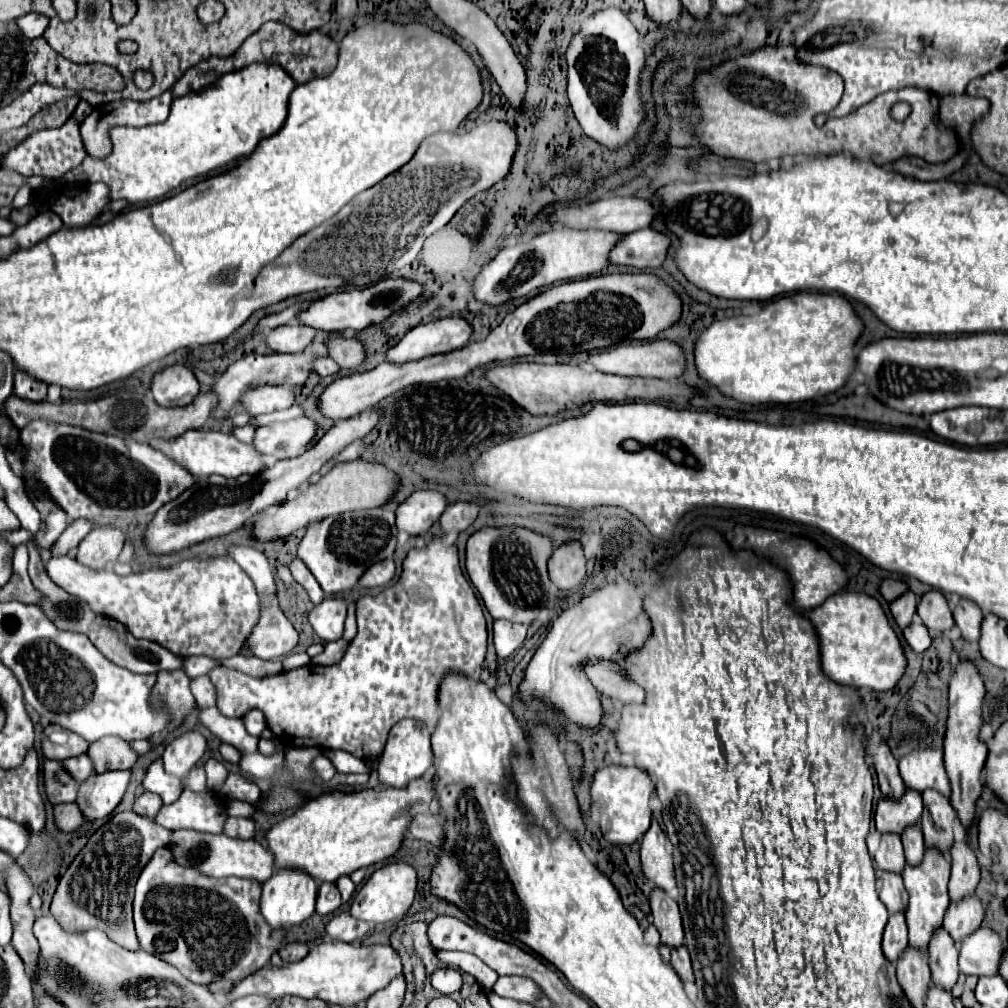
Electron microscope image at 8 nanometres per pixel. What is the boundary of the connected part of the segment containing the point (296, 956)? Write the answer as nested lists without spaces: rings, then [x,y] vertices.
[[[291,942],[291,944],[285,944],[281,950],[279,950],[279,956],[283,962],[297,962],[301,960],[305,954],[309,952],[309,946],[303,944],[303,942]]]

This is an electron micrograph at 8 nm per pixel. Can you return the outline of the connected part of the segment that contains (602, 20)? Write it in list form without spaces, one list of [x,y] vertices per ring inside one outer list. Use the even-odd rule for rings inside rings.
[[[611,6],[591,12],[581,22],[579,30],[573,34],[569,48],[565,52],[565,60],[567,60],[567,94],[581,128],[585,130],[587,136],[605,144],[607,148],[619,148],[637,132],[637,126],[643,122],[643,106],[637,98],[637,82],[639,72],[645,64],[645,52],[639,44],[639,32],[635,30],[627,14],[619,8]]]

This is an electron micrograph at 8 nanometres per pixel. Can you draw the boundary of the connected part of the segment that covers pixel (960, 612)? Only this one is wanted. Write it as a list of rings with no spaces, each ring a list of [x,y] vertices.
[[[961,600],[953,612],[953,618],[955,618],[955,624],[959,626],[959,630],[967,642],[979,640],[983,612],[979,610],[977,604],[971,604],[969,600]]]

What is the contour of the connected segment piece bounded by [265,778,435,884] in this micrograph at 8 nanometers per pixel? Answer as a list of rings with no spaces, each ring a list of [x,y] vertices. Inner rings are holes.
[[[421,778],[403,792],[331,792],[309,800],[293,816],[275,824],[265,842],[275,856],[277,870],[301,870],[317,882],[335,884],[339,876],[349,876],[359,868],[377,864],[397,852],[407,832],[411,816],[427,812],[435,798],[433,784]]]

